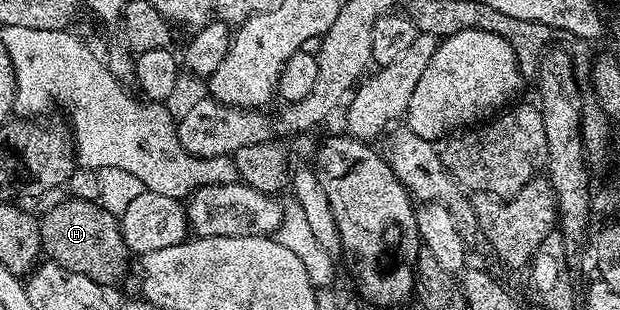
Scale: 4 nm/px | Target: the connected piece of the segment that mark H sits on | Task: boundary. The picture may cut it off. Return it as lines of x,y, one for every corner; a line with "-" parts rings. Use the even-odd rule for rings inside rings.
65,197
62,203
49,207
39,219
41,225
41,250
52,262
71,269
71,273
83,273
91,281
102,285
117,283
129,267
131,252
124,243
118,216
92,199

